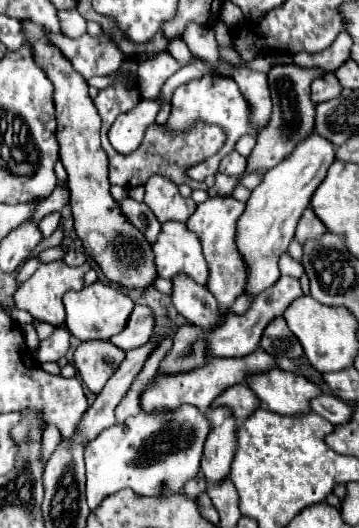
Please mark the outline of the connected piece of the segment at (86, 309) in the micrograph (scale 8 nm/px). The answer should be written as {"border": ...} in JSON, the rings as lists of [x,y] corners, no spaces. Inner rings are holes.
{"border":[[[99,280],[93,282],[91,286],[85,286],[79,292],[69,290],[63,296],[63,304],[65,304],[65,312],[67,312],[65,326],[79,340],[107,340],[107,338],[111,338],[113,334],[121,332],[121,328],[125,326],[125,320],[129,318],[129,312],[133,310],[133,302],[125,292],[121,292],[119,288],[113,288],[109,284],[103,284]]]}

